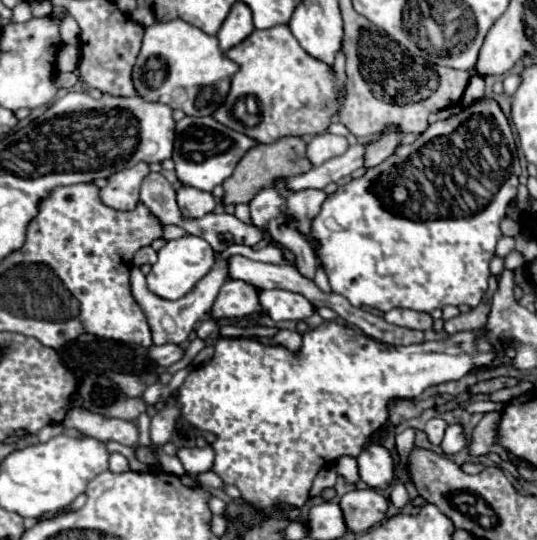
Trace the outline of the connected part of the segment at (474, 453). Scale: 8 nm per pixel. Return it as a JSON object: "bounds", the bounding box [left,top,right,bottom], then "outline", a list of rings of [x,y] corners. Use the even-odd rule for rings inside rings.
{"bounds":[467,413,509,461],"outline":[[[485,413],[479,425],[471,433],[471,441],[467,445],[471,457],[481,457],[487,453],[497,453],[503,460],[509,461],[508,454],[495,443],[495,425],[501,413]]]}

